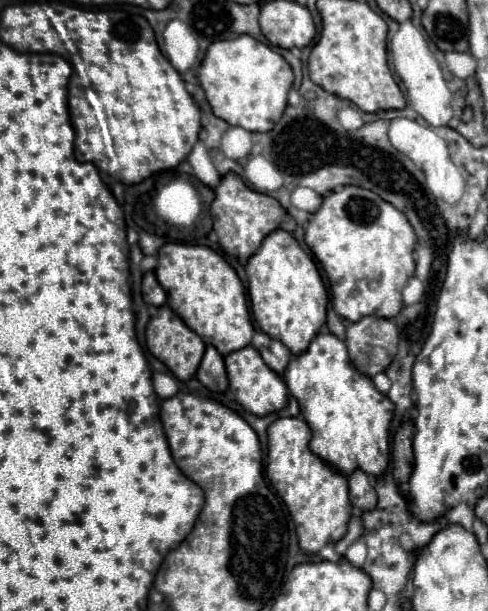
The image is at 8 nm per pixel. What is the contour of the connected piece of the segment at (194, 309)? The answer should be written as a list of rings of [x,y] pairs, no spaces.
[[[164,244],[158,250],[158,268],[154,272],[168,294],[168,306],[206,346],[214,346],[222,356],[228,356],[250,344],[254,328],[244,286],[234,268],[218,252],[208,246]]]

